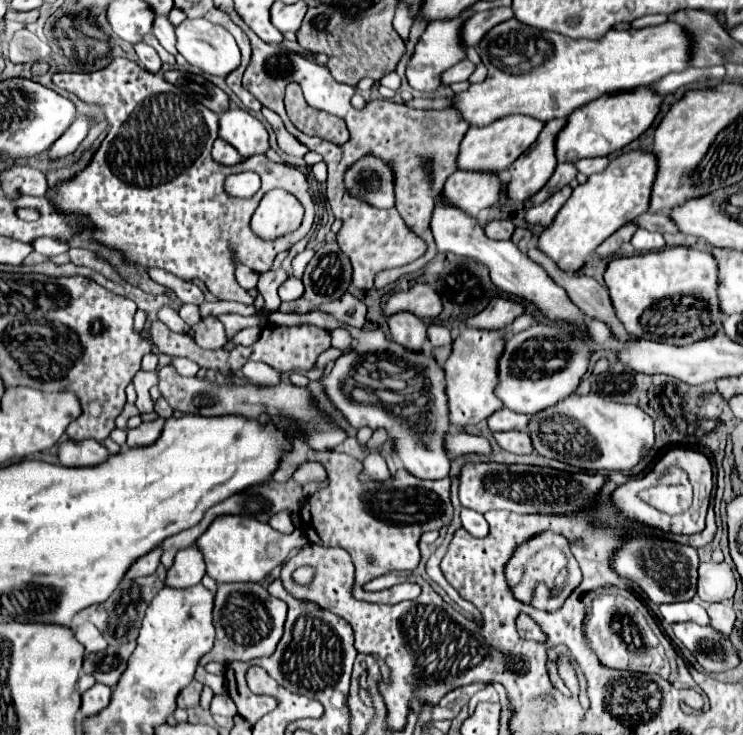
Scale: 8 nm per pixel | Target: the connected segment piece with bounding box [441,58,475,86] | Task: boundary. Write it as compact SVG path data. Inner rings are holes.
M461 60L461 62L457 62L453 68L449 68L449 70L445 70L443 74L441 74L441 82L443 84L453 84L453 82L463 82L463 80L467 80L469 78L469 74L475 70L475 64L471 62L471 60Z

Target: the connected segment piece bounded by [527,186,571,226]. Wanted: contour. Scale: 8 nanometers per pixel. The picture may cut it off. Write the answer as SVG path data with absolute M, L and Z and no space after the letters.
M563 186L563 188L557 190L553 196L549 196L543 204L533 206L533 208L527 212L527 222L529 222L529 224L539 224L539 226L551 224L551 220L555 218L555 214L561 210L561 206L567 202L569 196L571 196L571 186Z

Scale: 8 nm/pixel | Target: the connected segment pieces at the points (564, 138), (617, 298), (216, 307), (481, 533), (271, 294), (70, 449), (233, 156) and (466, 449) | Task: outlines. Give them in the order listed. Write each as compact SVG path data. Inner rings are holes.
M641 86L637 90L617 92L617 96L601 96L601 100L593 100L593 104L577 108L577 112L569 116L565 128L557 134L557 162L577 162L581 158L607 156L615 150L621 150L651 126L653 118L659 112L661 100L663 98L659 94L653 94L647 86Z
M677 246L615 258L607 264L605 284L615 316L637 338L683 346L709 338L721 328L723 314L717 302L717 262L707 252Z
M204 301L200 306L200 314L202 318L208 316L219 316L224 313L237 313L244 316L254 315L256 312L252 312L251 305L242 305L241 303L234 301L220 301L214 302Z
M463 508L463 510L461 510L461 524L463 524L463 528L465 528L469 534L473 534L475 538L485 538L485 536L489 534L489 524L487 524L487 520L483 518L483 514L479 514L479 512L475 512L475 510Z
M282 268L259 275L257 290L264 298L264 310L275 312L279 309L282 301L278 296L278 288L287 278L288 275Z
M67 440L59 446L59 460L63 466L97 466L109 458L105 444L97 440Z
M217 138L215 144L213 144L213 160L217 160L219 164L237 164L237 162L243 162L243 158L239 156L239 152L225 140Z
M447 434L445 452L449 460L455 460L465 454L481 454L481 456L493 454L489 440L485 436L473 436L473 434Z

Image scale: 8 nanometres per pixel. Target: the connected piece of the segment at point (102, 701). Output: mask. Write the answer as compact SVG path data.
M95 684L87 692L83 692L83 704L81 704L81 716L95 716L101 712L111 698L111 688L107 684Z

